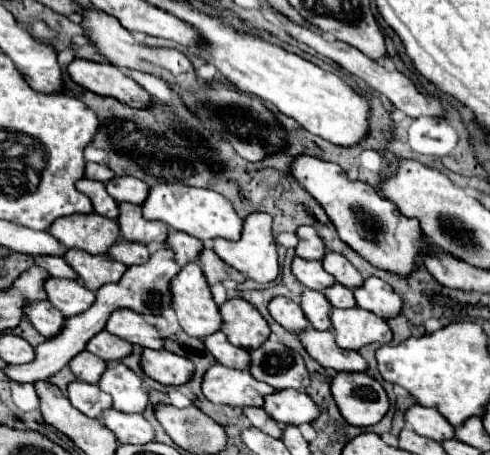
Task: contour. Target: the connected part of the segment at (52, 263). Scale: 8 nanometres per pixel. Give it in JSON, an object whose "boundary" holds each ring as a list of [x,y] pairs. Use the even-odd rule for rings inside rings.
{"boundary":[[[37,257],[37,265],[43,267],[51,277],[61,277],[61,279],[79,279],[79,275],[67,265],[63,257]]]}

